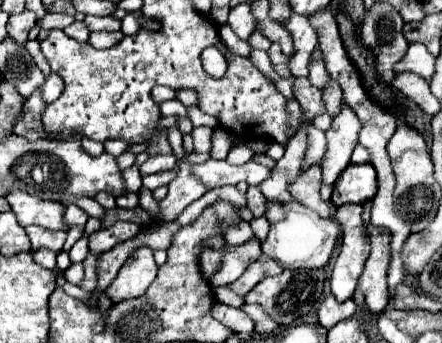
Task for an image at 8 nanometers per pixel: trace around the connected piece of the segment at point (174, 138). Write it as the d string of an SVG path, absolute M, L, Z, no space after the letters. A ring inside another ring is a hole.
M177 126L167 128L167 140L169 140L169 144L171 144L171 148L173 148L173 154L175 154L175 156L185 156L183 146L181 146L181 132L179 132L179 128L177 128Z

